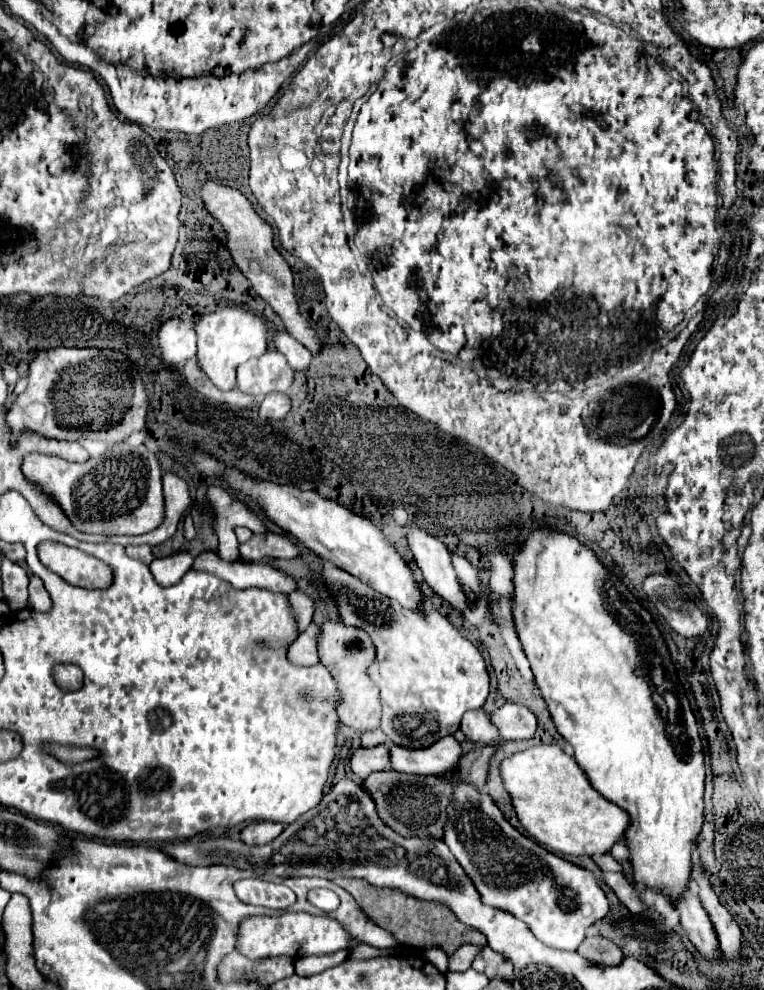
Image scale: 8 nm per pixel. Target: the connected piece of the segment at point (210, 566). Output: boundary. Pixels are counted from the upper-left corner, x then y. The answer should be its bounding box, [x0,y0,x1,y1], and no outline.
[194,552,296,594]

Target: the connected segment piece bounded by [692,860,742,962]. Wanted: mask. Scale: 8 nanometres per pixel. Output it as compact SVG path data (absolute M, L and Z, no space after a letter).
M694 860L694 868L692 868L692 878L698 882L700 886L700 898L702 898L702 906L706 908L706 912L710 914L710 920L716 928L718 940L720 940L720 948L726 956L726 960L730 962L740 962L742 960L742 932L740 926L736 924L736 920L732 918L732 914L718 902L716 894L712 892L702 864L698 860Z

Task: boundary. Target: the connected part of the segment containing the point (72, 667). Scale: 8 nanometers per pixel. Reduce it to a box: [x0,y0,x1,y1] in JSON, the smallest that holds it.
[54,664,82,692]

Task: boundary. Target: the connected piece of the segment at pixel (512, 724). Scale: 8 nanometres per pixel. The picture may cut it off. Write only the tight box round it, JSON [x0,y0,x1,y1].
[490,702,536,740]

